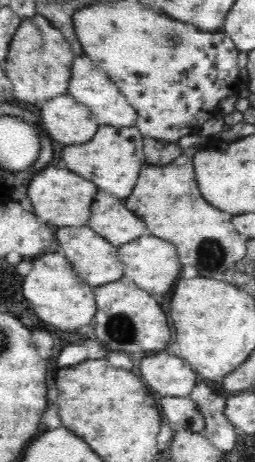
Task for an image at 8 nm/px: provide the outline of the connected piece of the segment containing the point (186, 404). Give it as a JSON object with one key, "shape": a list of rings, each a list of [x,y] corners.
{"shape":[[[164,396],[156,402],[164,421],[168,421],[173,430],[187,429],[194,433],[203,433],[203,415],[189,396]]]}

